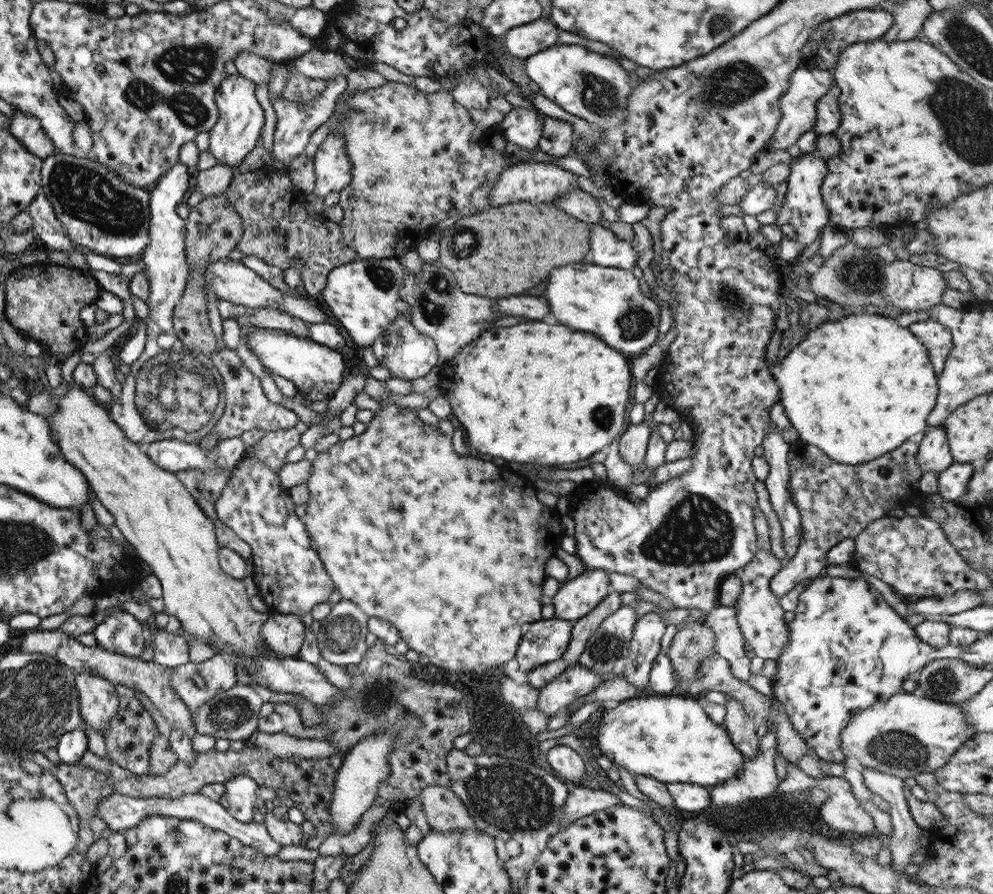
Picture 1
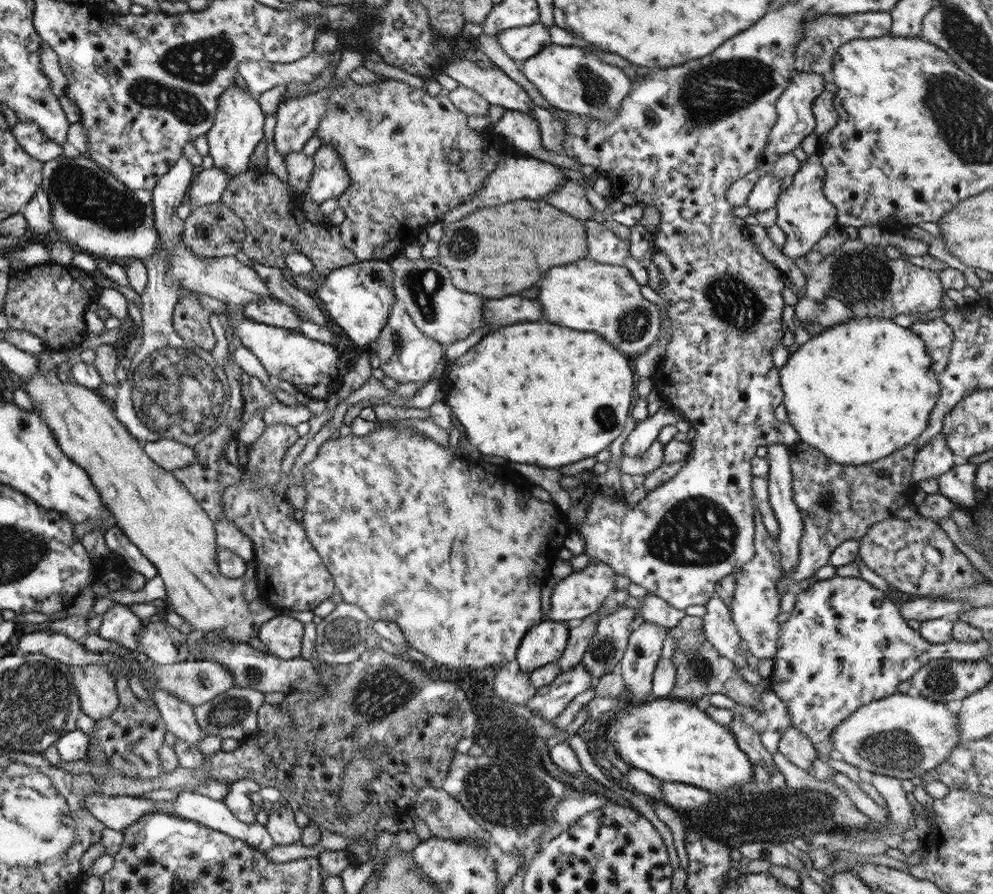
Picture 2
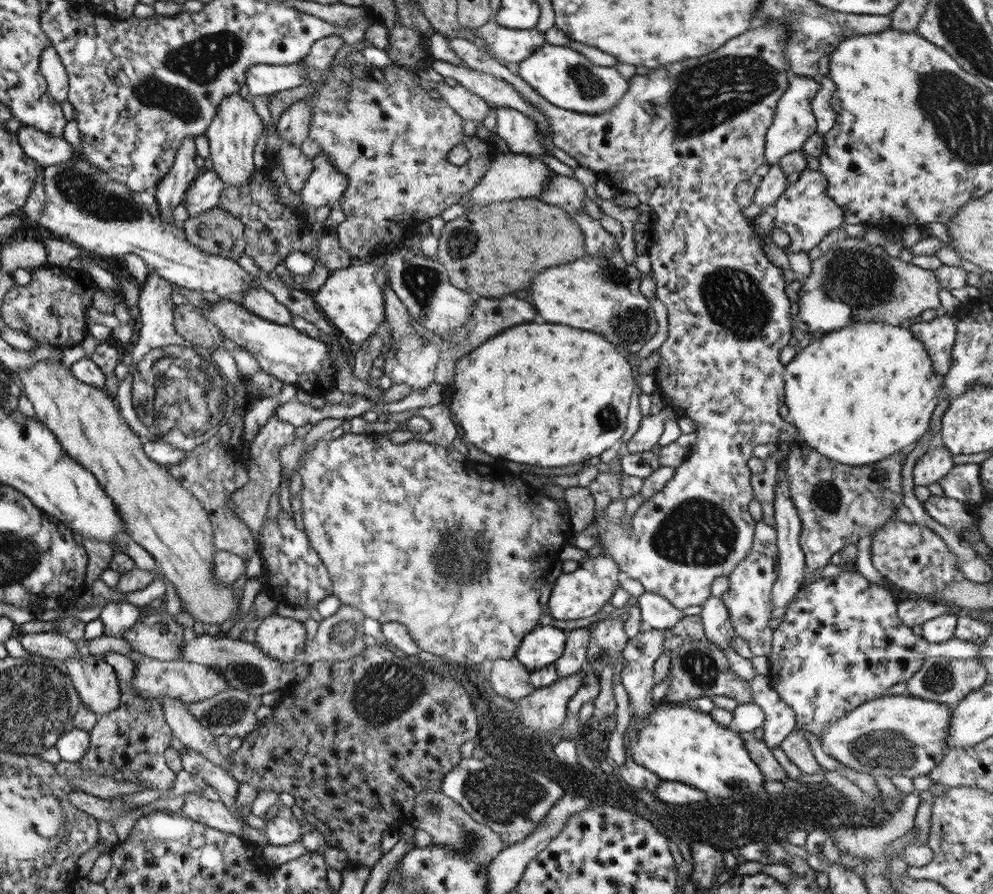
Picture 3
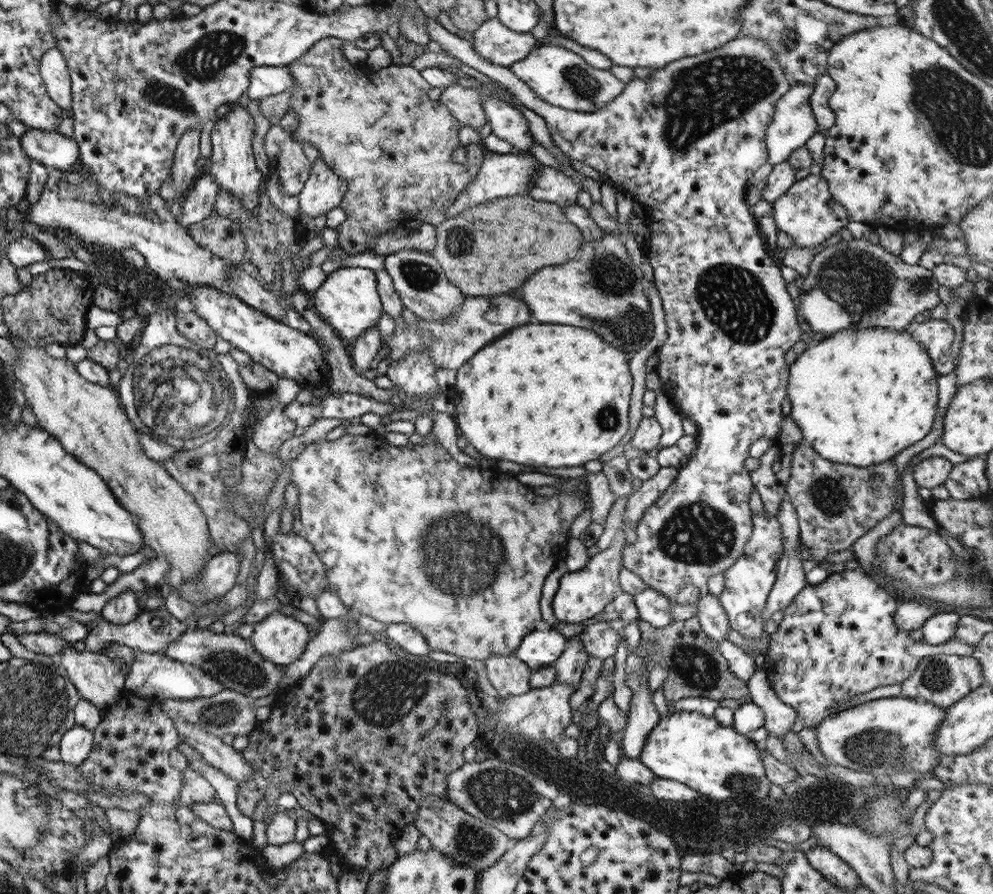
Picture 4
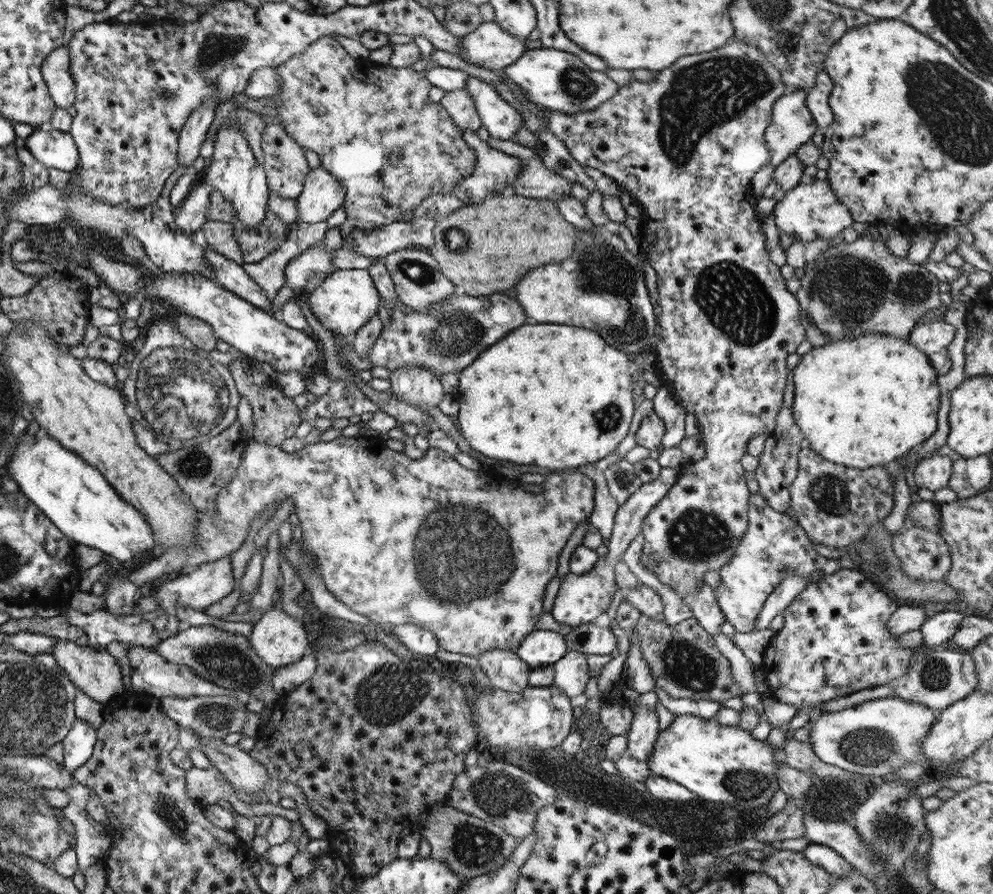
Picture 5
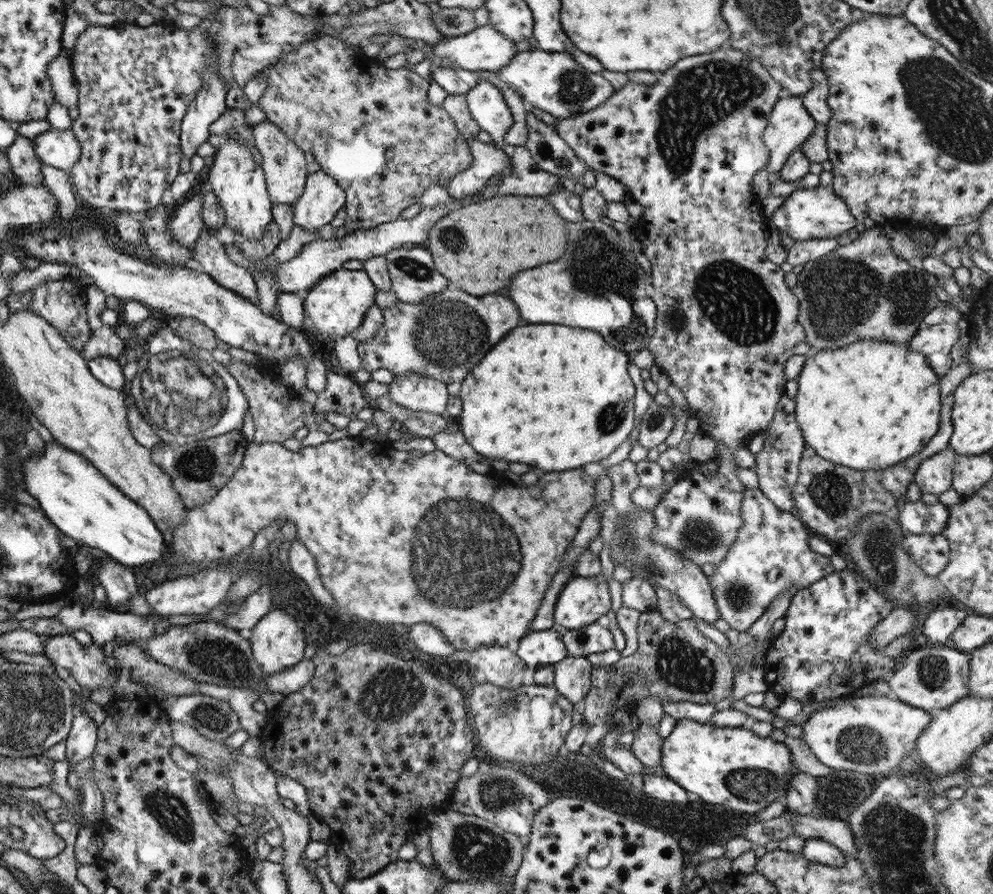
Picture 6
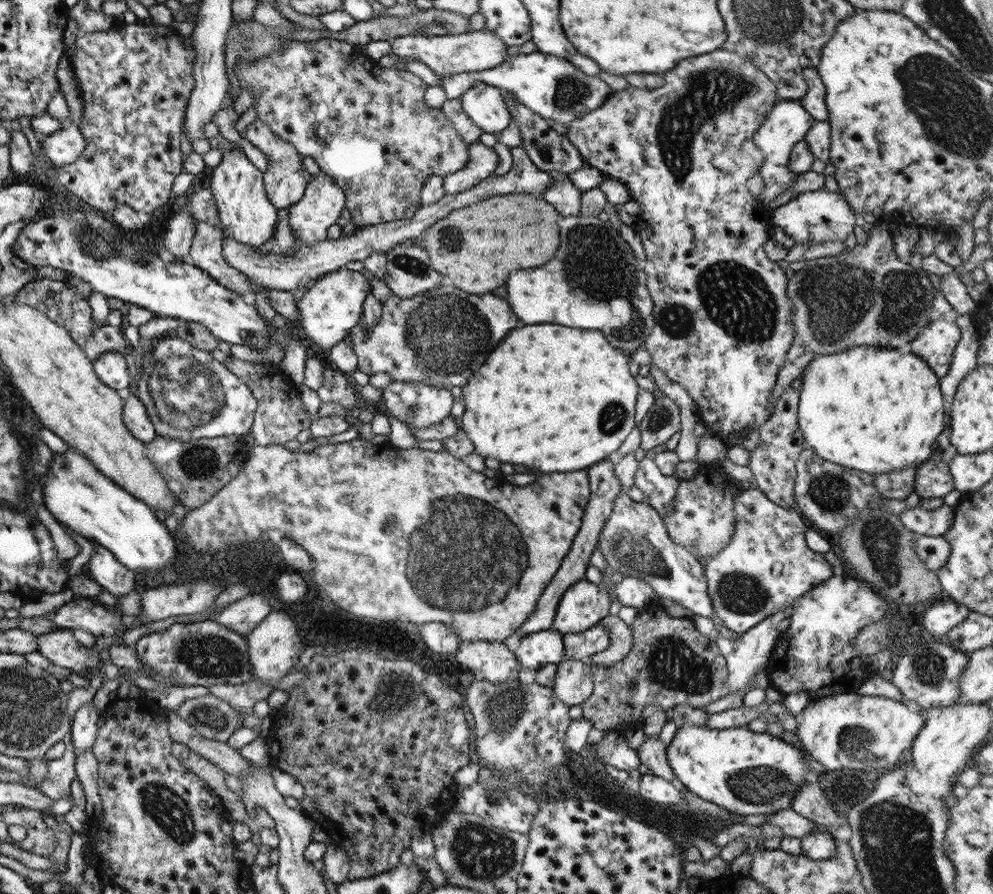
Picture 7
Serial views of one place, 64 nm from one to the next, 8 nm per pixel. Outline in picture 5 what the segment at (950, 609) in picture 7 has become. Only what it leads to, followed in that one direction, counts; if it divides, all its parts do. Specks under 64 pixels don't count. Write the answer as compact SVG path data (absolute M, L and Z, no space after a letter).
M950 611L937 612L926 617L918 628L922 634L923 644L931 647L951 640L963 617L963 613Z

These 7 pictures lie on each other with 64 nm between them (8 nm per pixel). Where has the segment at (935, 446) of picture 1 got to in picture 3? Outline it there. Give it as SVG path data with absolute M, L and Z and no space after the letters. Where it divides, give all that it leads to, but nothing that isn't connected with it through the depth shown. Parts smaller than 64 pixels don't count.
M942 444L941 446L923 454L913 466L912 481L917 486L927 486L938 482L954 466L951 454Z

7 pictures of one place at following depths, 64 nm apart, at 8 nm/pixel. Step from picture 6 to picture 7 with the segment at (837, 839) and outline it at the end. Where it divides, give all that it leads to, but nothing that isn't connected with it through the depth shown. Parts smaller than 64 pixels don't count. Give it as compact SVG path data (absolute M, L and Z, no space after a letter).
M791 809L778 811L765 818L764 822L779 828L781 834L785 837L800 839L808 832L822 832L835 838L836 831L825 829L820 824L811 823Z

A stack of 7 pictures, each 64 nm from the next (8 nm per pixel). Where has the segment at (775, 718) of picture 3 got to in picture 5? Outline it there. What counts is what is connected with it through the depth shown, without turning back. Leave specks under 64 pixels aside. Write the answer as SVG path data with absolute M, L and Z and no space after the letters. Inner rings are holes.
M759 667L755 668L755 683L757 683L756 693L761 702L760 707L763 709L763 716L765 716L767 723L771 725L771 728L784 726L785 722L789 722L795 716L796 708L793 705L779 702L771 695L763 672ZM767 696L770 697L770 700L767 700Z

